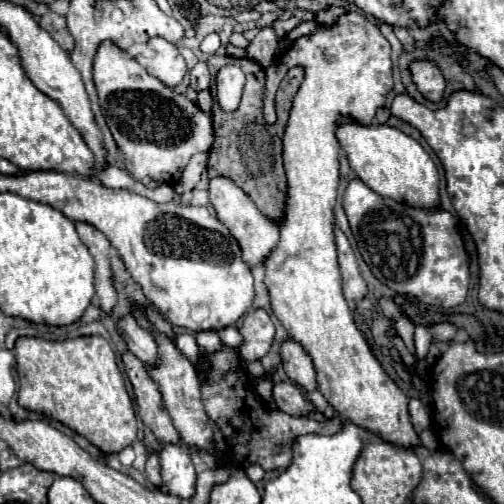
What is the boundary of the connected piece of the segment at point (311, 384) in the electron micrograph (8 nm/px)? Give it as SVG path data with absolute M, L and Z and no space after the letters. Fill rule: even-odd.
M288 340L280 346L280 354L282 354L286 376L304 392L316 390L316 372L310 356L302 350L302 346L294 340Z

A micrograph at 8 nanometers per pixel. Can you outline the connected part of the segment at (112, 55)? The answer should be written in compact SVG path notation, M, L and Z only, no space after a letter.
M104 40L94 56L94 84L106 124L126 156L126 170L140 180L176 184L190 156L208 150L212 144L212 118L176 94L158 78L150 76L132 56L114 42Z

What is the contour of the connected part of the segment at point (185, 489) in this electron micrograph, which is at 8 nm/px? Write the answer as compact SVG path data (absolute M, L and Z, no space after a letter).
M164 444L160 448L160 490L180 498L192 498L196 486L196 472L186 450L178 444Z

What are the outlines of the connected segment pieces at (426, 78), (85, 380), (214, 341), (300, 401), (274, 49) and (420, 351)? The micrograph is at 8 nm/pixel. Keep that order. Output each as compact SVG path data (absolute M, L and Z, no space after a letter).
M430 58L412 60L410 72L412 72L412 80L414 80L418 92L426 100L430 100L430 102L442 100L444 90L446 90L446 80L444 80L440 66L434 60L430 60Z
M80 336L62 342L18 338L14 356L20 376L18 402L22 408L62 422L104 454L116 454L136 440L132 400L116 366L116 354L102 336Z
M198 332L196 334L196 342L200 344L200 348L206 354L214 354L214 352L218 352L222 348L222 342L220 342L216 332Z
M274 382L272 398L282 412L292 416L302 416L314 410L312 404L306 400L306 394L292 382Z
M266 26L262 28L256 38L250 42L250 46L246 48L248 52L248 58L250 60L256 60L258 64L262 64L264 68L272 66L272 60L276 60L278 56L278 34L272 26Z
M416 325L414 332L414 345L416 350L416 356L420 360L426 358L428 354L428 348L430 348L432 341L432 335L428 331L427 327L422 325Z

